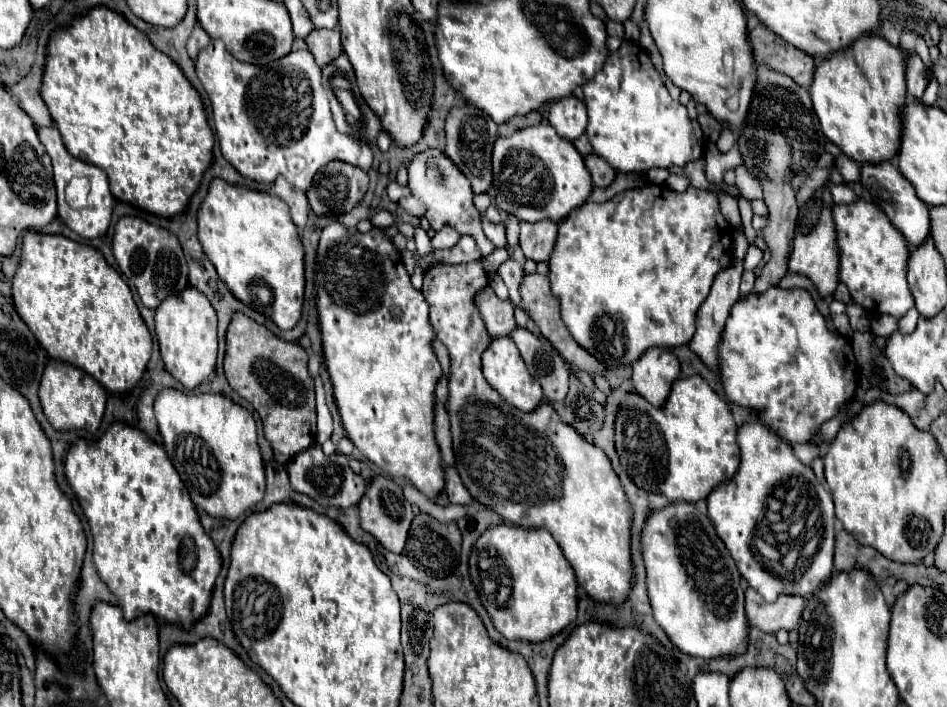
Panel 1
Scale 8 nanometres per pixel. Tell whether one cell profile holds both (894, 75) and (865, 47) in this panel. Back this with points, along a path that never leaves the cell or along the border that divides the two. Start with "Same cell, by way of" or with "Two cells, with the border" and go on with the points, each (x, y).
Same cell, by way of (882, 55)

